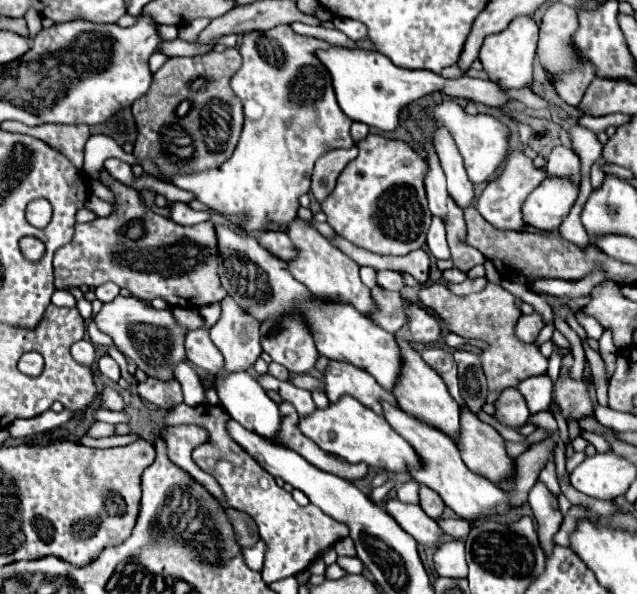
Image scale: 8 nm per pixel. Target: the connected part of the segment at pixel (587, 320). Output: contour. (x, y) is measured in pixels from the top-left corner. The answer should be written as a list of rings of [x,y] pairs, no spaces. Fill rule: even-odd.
[[[581,309],[577,311],[577,321],[583,325],[583,329],[587,331],[587,337],[589,339],[595,339],[595,341],[601,339],[601,333],[603,333],[601,325],[597,321],[593,321],[589,315],[581,315]]]

